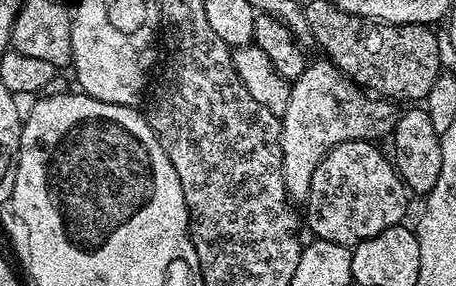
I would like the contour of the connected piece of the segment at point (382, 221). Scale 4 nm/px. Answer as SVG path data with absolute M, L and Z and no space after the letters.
M346 140L330 148L317 170L313 170L305 201L305 228L312 232L312 237L354 246L381 234L381 230L389 230L389 226L404 223L409 189L396 172L388 153L386 156L377 145L378 143L369 140Z

